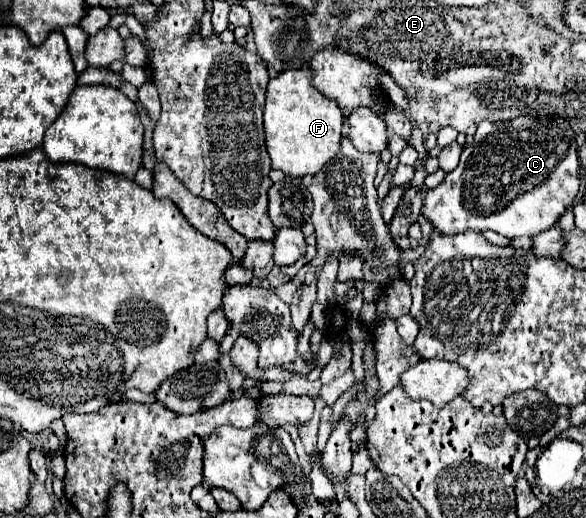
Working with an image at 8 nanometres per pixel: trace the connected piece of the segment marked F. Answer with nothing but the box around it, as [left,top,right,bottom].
[263,69,343,177]

